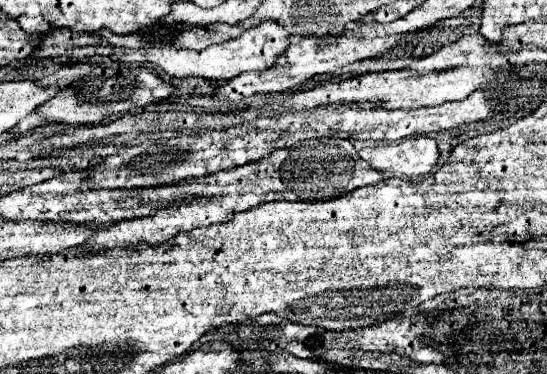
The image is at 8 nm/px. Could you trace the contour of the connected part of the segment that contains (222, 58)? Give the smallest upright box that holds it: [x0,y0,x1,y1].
[109,21,289,81]

